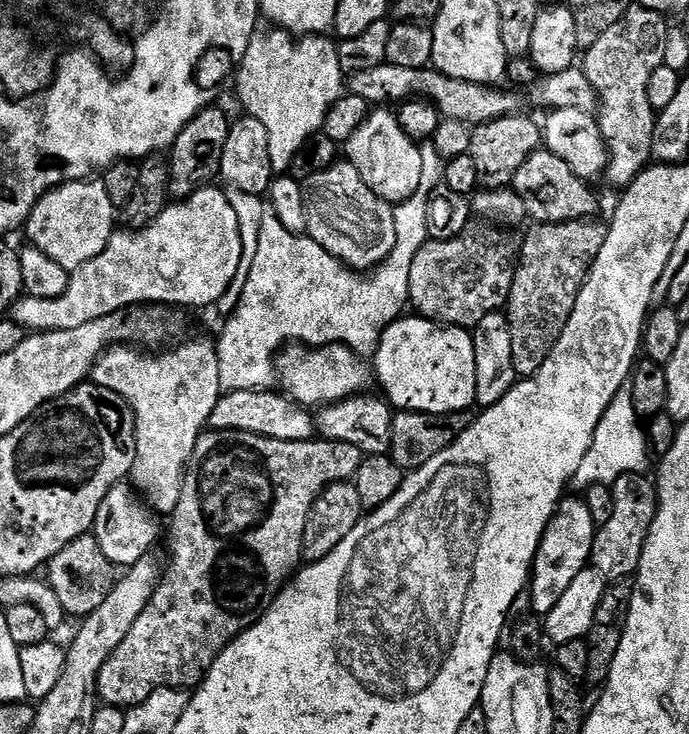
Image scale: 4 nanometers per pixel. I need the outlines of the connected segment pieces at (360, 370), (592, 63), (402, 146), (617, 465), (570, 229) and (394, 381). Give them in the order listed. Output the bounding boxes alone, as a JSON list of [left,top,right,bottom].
[[276,343,370,406],[582,6,670,190],[346,110,422,206],[574,386,650,489],[506,218,608,378],[374,314,476,414]]

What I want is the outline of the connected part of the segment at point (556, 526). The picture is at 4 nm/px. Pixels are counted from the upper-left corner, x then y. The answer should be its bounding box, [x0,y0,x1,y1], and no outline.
[530,499,597,618]

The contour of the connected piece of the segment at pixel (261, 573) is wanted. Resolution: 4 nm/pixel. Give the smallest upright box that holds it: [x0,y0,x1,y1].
[96,430,362,710]

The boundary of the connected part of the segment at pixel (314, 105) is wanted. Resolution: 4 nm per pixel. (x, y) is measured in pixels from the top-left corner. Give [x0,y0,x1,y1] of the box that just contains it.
[234,26,346,174]

